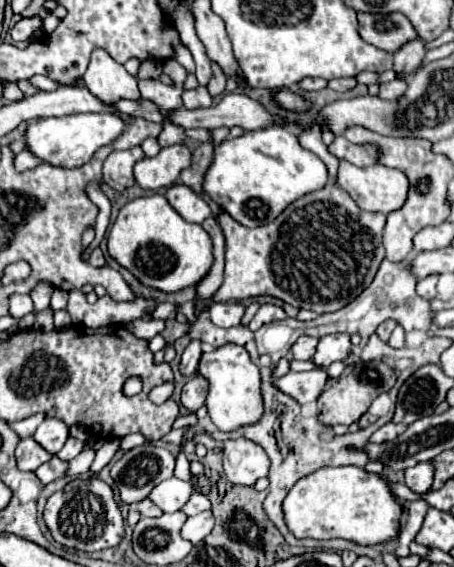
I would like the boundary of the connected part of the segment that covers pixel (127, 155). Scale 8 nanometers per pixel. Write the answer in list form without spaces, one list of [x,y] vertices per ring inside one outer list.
[[[140,147],[110,153],[102,167],[104,183],[116,191],[124,191],[124,189],[132,187],[136,183],[134,175],[132,175],[132,167],[140,159],[144,159],[144,151]]]

